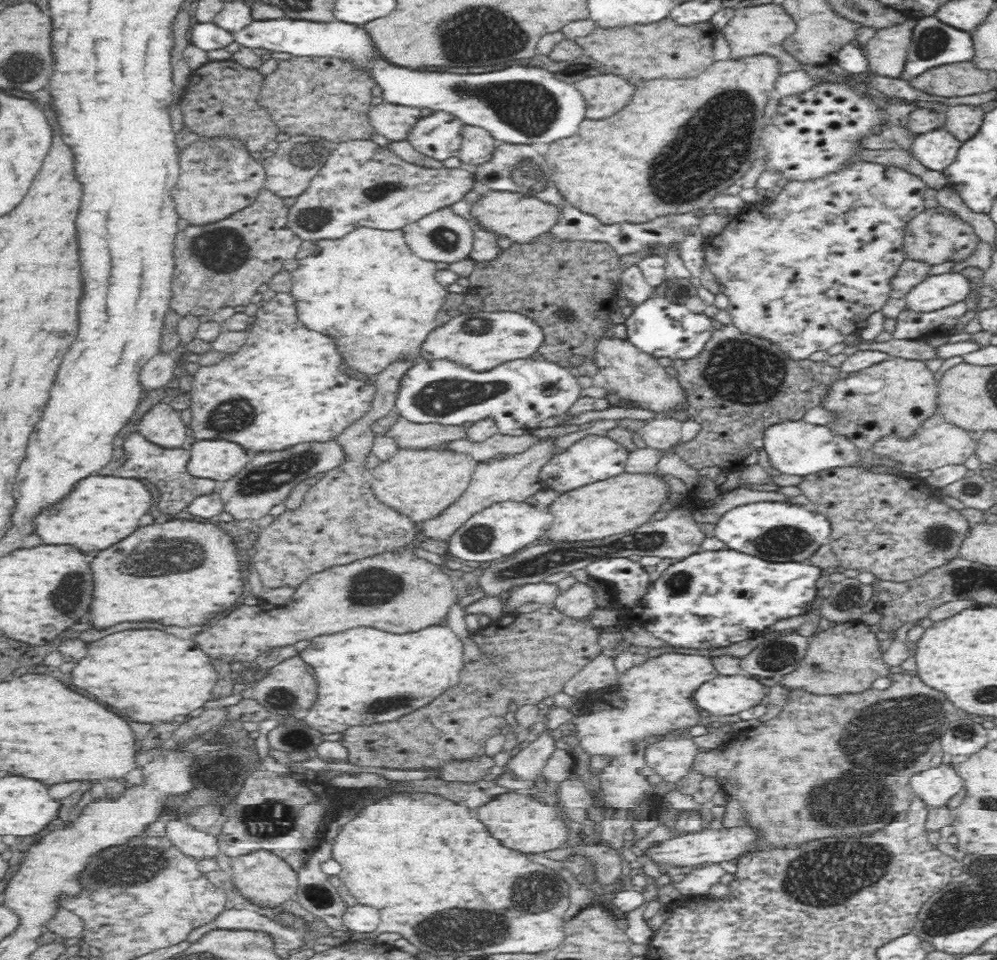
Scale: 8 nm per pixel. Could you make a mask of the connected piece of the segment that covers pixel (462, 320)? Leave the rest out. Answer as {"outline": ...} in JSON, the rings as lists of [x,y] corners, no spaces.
{"outline":[[[492,309],[476,310],[474,313],[461,314],[451,318],[443,326],[436,327],[428,338],[422,342],[420,359],[424,361],[448,360],[474,372],[486,372],[501,364],[535,356],[544,341],[542,329],[530,317],[512,314],[510,311],[494,311]]]}

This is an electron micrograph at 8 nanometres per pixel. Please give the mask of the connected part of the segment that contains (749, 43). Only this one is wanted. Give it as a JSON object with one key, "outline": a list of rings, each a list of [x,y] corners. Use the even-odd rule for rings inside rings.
{"outline":[[[772,2],[740,8],[736,10],[736,16],[726,24],[721,32],[726,37],[735,60],[757,56],[757,54],[768,54],[777,56],[781,60],[782,72],[794,71],[800,67],[800,63],[782,48],[785,38],[796,32],[796,23],[792,22],[792,18],[782,10],[781,5]]]}

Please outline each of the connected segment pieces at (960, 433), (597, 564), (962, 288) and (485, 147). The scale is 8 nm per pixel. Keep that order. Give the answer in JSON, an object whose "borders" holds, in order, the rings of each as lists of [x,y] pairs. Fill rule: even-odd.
{"borders":[[[[939,413],[925,420],[920,426],[914,437],[908,440],[900,438],[882,438],[870,446],[870,451],[878,456],[882,456],[885,462],[896,463],[896,471],[901,474],[910,474],[917,478],[917,473],[930,470],[934,473],[951,465],[964,465],[966,460],[974,454],[977,446],[977,439],[972,438],[968,432],[954,424],[946,422],[946,419]]],[[[601,558],[591,562],[585,568],[589,576],[599,581],[610,582],[616,595],[613,605],[633,607],[650,584],[650,573],[644,570],[640,563],[628,558]]],[[[958,272],[929,275],[906,296],[907,308],[918,312],[930,312],[964,301],[972,284]]],[[[462,124],[460,135],[462,135],[462,142],[460,142],[458,157],[468,168],[486,162],[492,154],[492,148],[498,143],[486,130],[466,124]]]]}

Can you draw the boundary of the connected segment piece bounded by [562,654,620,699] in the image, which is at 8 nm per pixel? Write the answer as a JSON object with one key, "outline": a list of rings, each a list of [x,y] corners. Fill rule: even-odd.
{"outline":[[[600,654],[569,679],[562,691],[578,699],[593,691],[618,688],[619,684],[619,674],[614,661]]]}

